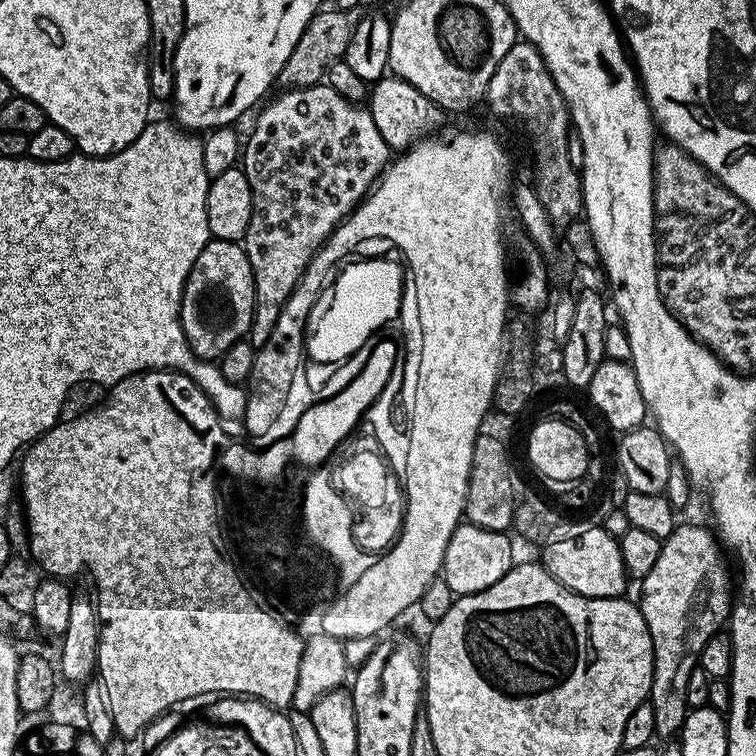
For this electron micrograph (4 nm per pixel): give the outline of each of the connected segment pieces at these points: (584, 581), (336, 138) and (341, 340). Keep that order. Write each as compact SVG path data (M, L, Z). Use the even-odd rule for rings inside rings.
M602 526L585 527L584 533L574 538L562 538L562 542L543 545L542 563L545 570L562 586L583 596L619 596L630 587L626 566L622 562L620 541Z
M326 82L309 88L289 88L279 94L281 96L273 95L259 109L260 117L252 133L246 136L242 148L242 167L252 191L250 226L246 226L242 243L254 274L256 297L250 340L256 346L264 344L272 333L285 300L302 278L312 255L327 242L328 235L343 222L344 217L368 195L390 163L388 143L382 134L378 134L378 126L374 126L374 118L367 107L342 98L342 94Z
M370 258L368 260L349 261L350 263L338 276L334 288L318 296L318 301L314 302L314 312L320 316L316 324L314 338L310 342L310 352L318 360L336 360L344 354L355 354L358 344L367 338L366 334L372 330L372 314L360 316L358 312L372 312L370 306L362 304L401 304L404 286L402 286L401 265L392 260L384 258ZM329 305L330 309L324 314L324 308Z

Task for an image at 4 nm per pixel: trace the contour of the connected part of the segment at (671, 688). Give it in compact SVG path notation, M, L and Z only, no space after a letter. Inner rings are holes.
M681 523L677 526L662 541L662 554L658 554L658 562L639 585L640 612L646 618L652 643L652 689L648 692L648 700L654 710L656 736L660 738L679 737L680 731L684 729L684 720L690 711L686 702L686 685L690 674L700 663L702 646L706 646L712 635L729 623L732 615L734 576L728 573L728 564L724 561L725 549L709 529L708 532L696 524Z

